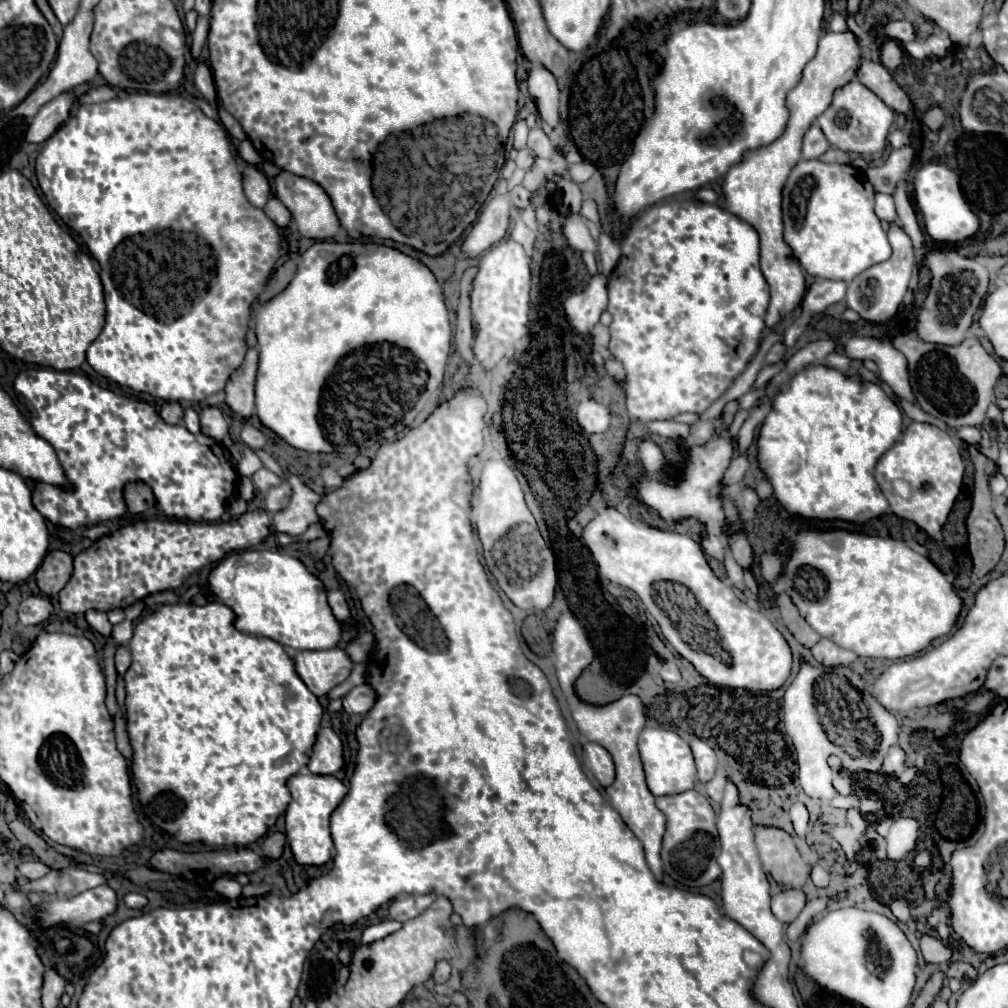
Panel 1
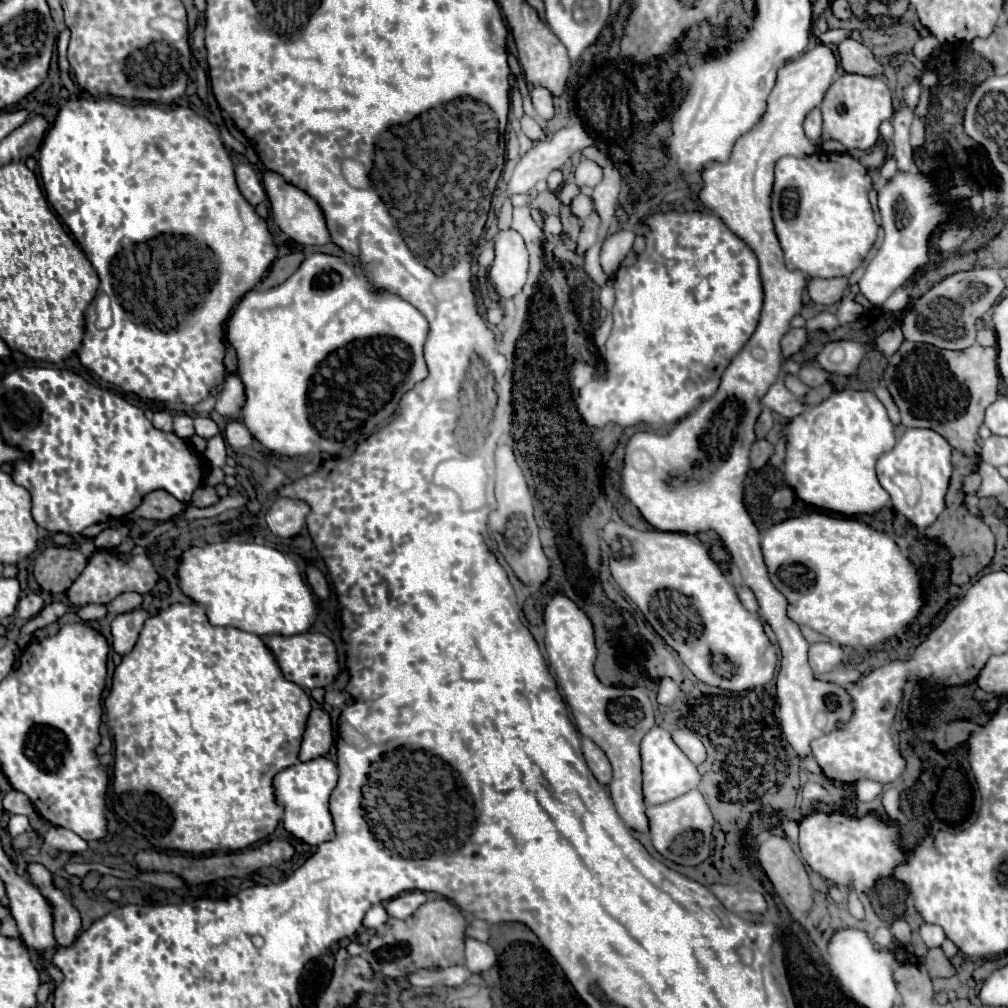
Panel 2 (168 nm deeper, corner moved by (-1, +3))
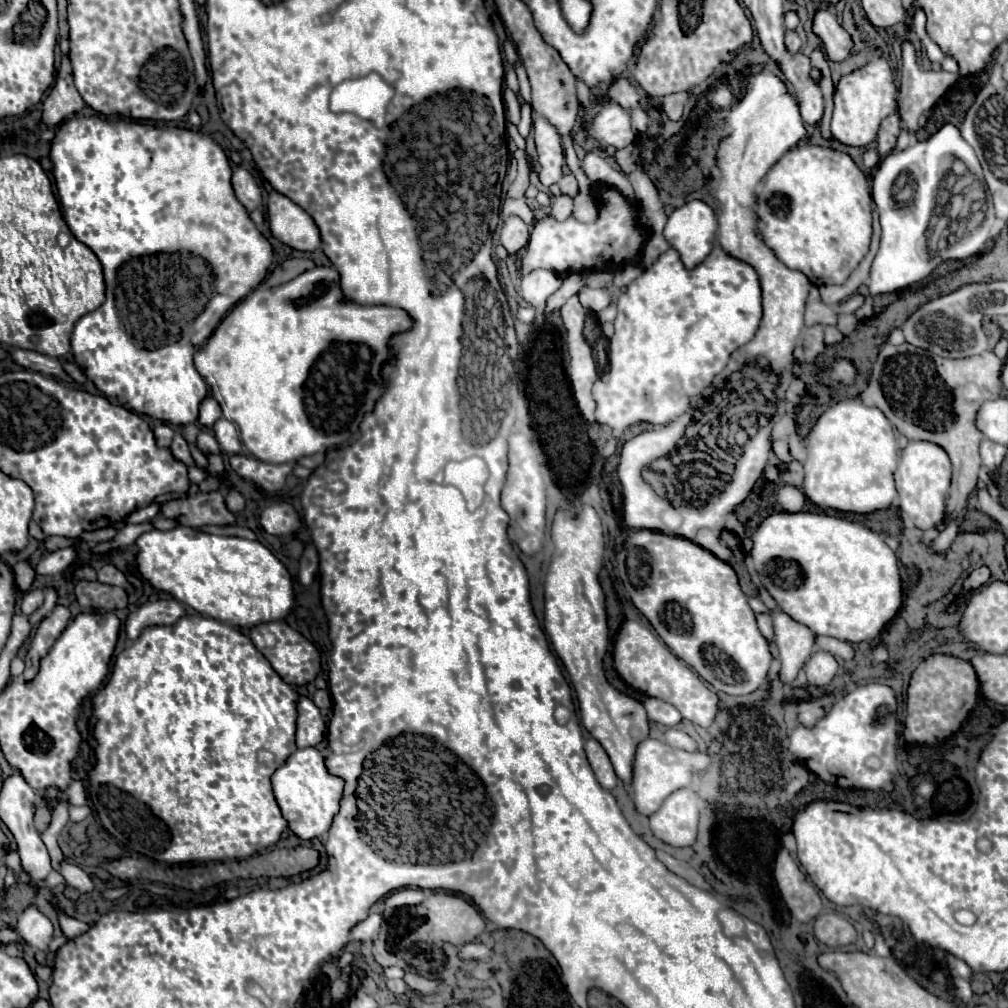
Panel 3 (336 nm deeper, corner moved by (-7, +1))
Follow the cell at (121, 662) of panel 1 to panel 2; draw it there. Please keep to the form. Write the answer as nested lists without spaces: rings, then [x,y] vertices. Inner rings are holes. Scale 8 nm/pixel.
[[[133,610],[129,614],[119,614],[113,622],[111,622],[111,632],[113,632],[113,650],[119,656],[125,656],[133,650],[139,630],[143,626],[143,622],[147,620],[147,612],[143,610]]]

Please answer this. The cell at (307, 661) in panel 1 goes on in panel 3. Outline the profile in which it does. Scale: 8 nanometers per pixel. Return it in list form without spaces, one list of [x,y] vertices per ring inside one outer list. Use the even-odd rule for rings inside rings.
[[[275,620],[275,622],[263,622],[251,628],[249,634],[251,642],[255,644],[255,648],[269,660],[269,664],[273,666],[273,670],[283,678],[283,682],[287,682],[289,686],[303,686],[307,682],[311,682],[319,670],[321,670],[321,660],[319,660],[319,652],[317,648],[307,642],[299,632],[295,632],[291,626],[287,626],[283,620]],[[269,632],[275,638],[275,646],[271,646],[269,650]]]

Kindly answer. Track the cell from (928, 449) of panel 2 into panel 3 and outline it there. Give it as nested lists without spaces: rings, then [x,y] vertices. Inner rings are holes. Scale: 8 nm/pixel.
[[[909,442],[895,470],[895,484],[901,498],[901,510],[919,530],[933,528],[945,510],[945,498],[951,485],[951,462],[945,450],[933,442]]]

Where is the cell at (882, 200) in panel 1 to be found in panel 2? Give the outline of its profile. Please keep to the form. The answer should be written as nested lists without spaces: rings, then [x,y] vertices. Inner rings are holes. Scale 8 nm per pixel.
[[[887,156],[887,160],[885,160],[885,164],[879,168],[879,184],[885,184],[885,182],[889,182],[893,176],[895,176],[895,172],[897,172],[897,166],[895,166],[895,160],[893,160],[893,156]]]

